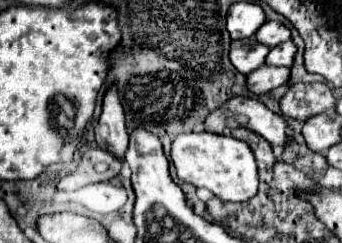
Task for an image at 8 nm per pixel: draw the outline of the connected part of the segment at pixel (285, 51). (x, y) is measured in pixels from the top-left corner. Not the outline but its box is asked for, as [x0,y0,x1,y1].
[266,42,296,66]

